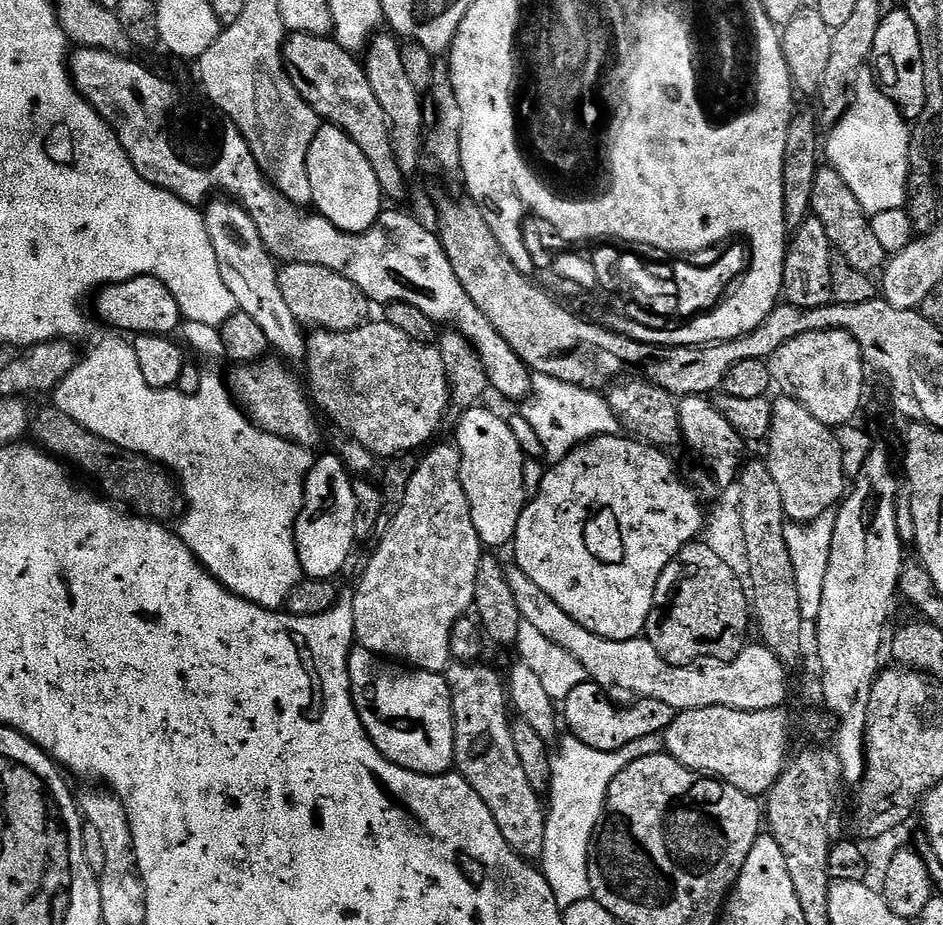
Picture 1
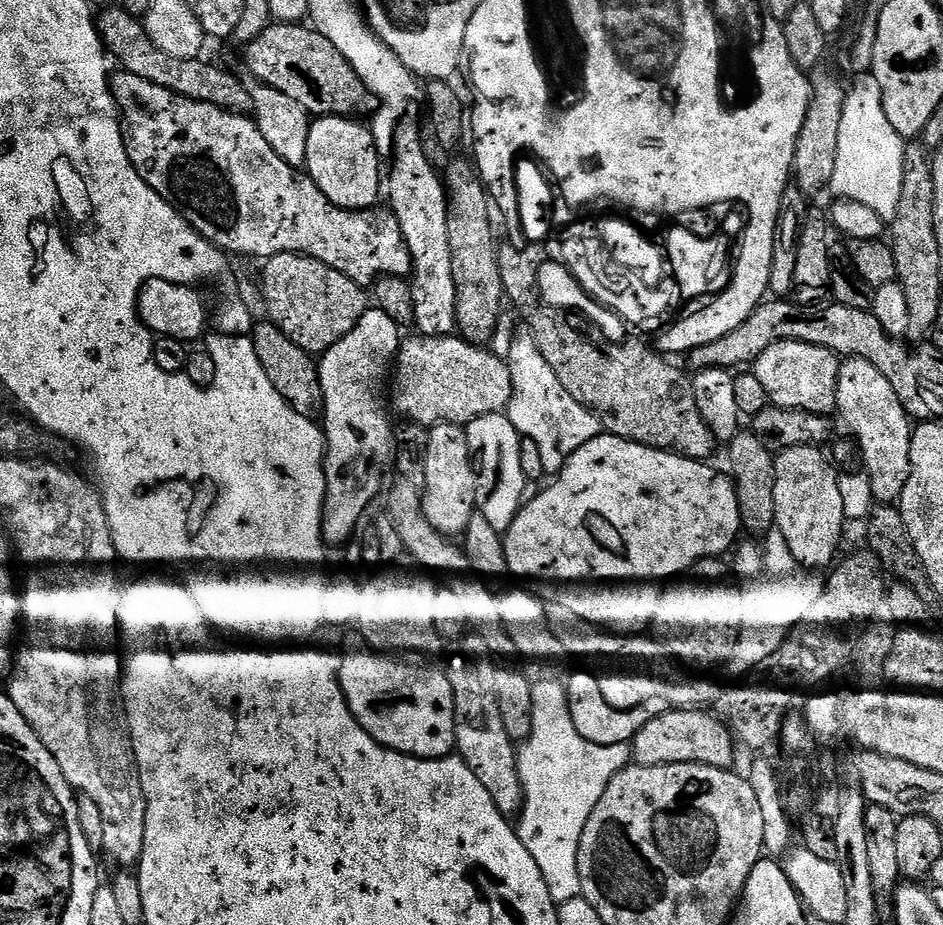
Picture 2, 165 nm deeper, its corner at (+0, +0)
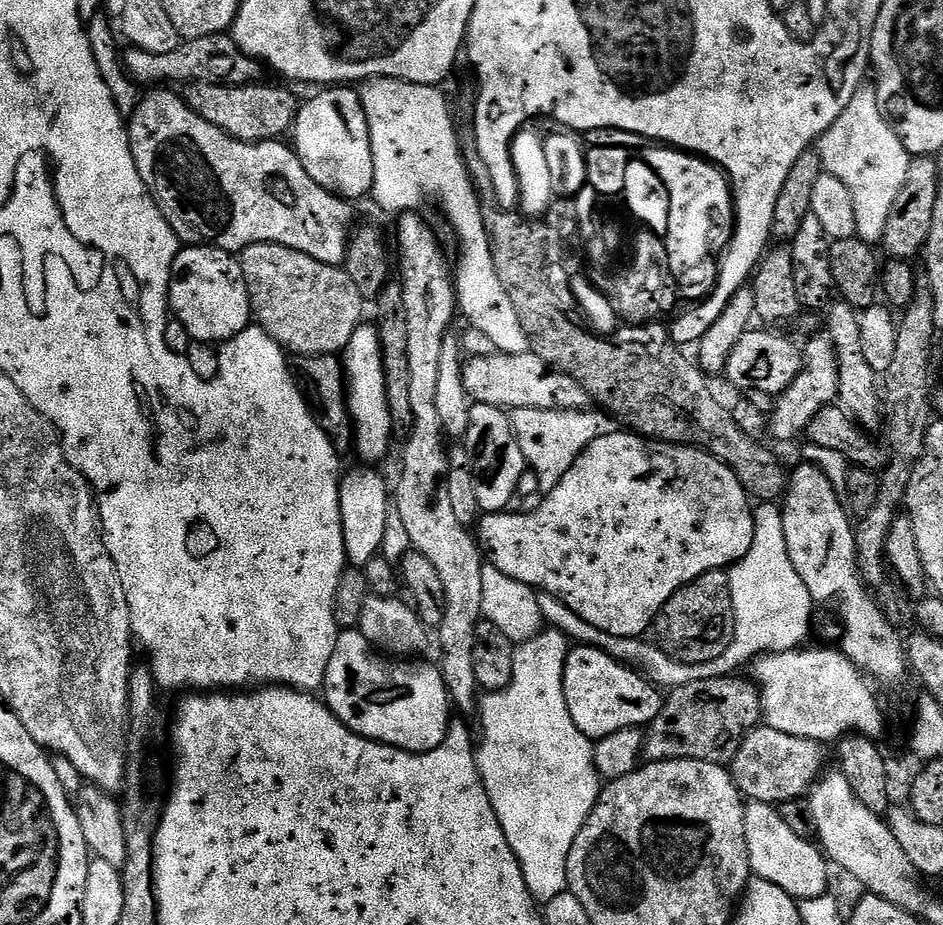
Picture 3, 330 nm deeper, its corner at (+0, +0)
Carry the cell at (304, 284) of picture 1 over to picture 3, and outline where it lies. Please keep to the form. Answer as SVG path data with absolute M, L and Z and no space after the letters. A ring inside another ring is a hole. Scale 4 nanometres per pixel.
M255 244L239 253L238 259L246 278L255 323L270 338L274 338L274 342L278 342L285 353L297 357L335 356L344 352L356 328L365 319L366 301L343 267L323 264L310 258L310 254L290 250L281 244Z

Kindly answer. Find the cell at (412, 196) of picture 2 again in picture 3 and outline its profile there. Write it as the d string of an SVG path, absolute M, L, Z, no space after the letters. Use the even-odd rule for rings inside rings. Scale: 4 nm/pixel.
M415 211L405 212L399 217L400 229L396 232L396 244L400 247L400 277L398 277L398 283L402 294L404 295L404 313L406 314L406 346L408 347L408 357L410 358L410 402L408 403L408 412L410 417L412 416L412 433L408 436L408 445L404 448L404 465L400 468L400 481L394 484L394 506L402 514L403 525L406 526L407 533L410 536L411 547L415 551L420 552L426 558L430 558L430 566L434 566L434 570L438 570L438 578L442 578L442 590L446 594L446 606L444 607L444 621L440 624L438 629L438 635L440 635L440 661L438 661L438 667L440 673L444 675L444 684L448 687L448 698L449 701L454 705L460 712L472 712L475 713L478 708L478 685L476 683L476 675L474 674L474 642L476 641L476 626L481 623L482 620L482 570L485 565L480 561L482 560L482 552L478 547L477 541L472 540L468 537L470 534L469 529L459 524L457 516L453 511L453 504L450 502L450 493L447 490L447 478L448 469L450 463L450 456L444 453L444 443L446 443L446 437L443 428L440 426L440 415L438 414L438 398L442 392L442 361L444 359L444 340L450 336L450 330L448 327L452 324L452 319L458 316L457 297L456 297L456 285L454 283L454 272L450 267L448 269L448 260L444 257L444 252L440 249L440 244L436 241L434 233L428 229L427 224L418 216Z

